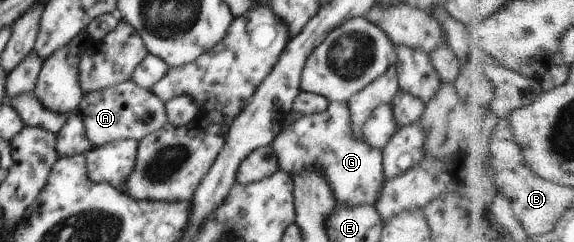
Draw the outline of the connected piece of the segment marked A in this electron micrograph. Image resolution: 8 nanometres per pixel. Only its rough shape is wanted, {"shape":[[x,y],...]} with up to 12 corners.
{"shape":[[132,78],[84,95],[91,149],[140,141],[168,122],[166,101]]}

